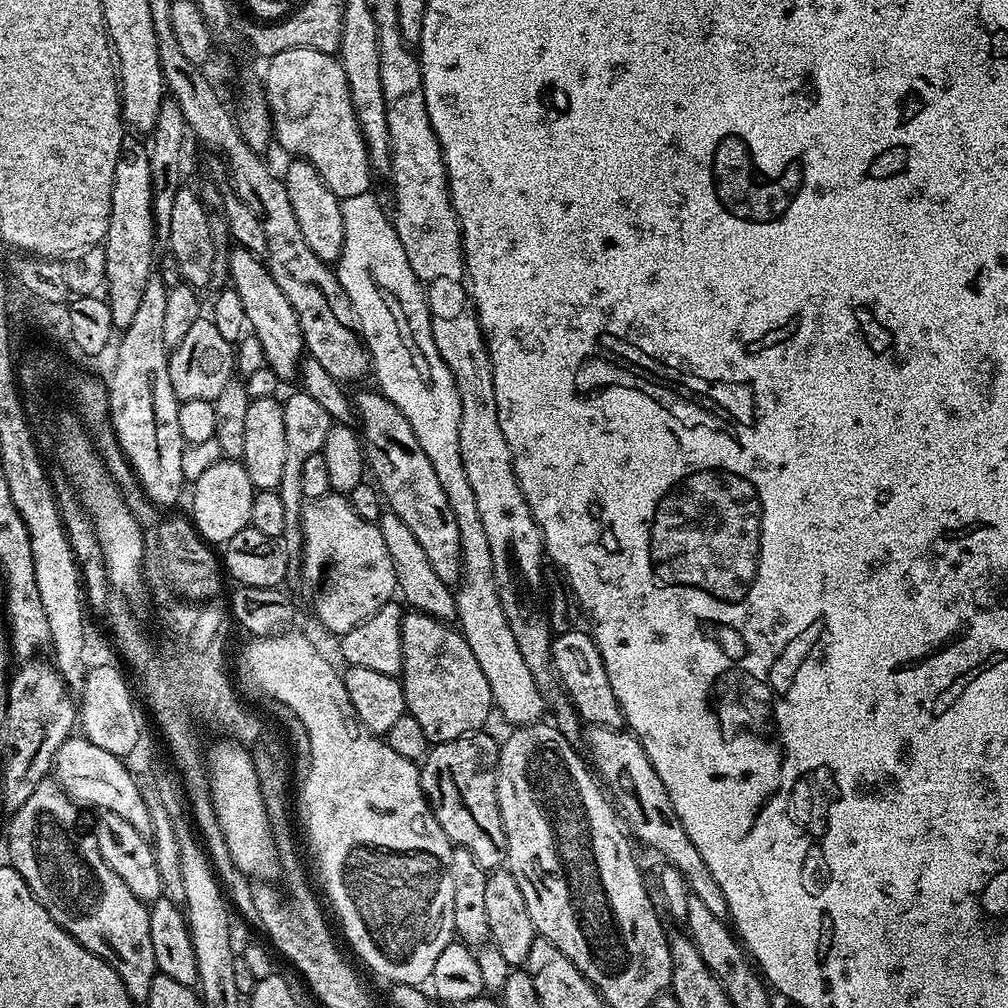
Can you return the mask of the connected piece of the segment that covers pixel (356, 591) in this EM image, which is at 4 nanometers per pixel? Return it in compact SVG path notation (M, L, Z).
M329 494L308 500L304 506L304 512L300 516L300 529L304 535L302 569L304 568L304 584L308 587L308 600L312 603L313 614L320 619L320 624L326 631L336 632L335 635L337 637L345 636L350 630L354 630L354 626L366 622L366 618L370 618L375 612L382 610L382 606L389 604L393 597L397 595L398 589L396 587L396 575L394 574L394 562L390 558L390 550L386 550L386 541L382 539L379 523L371 524L366 522L366 518L362 518L362 514L358 514L358 510L354 510L351 499L347 495Z

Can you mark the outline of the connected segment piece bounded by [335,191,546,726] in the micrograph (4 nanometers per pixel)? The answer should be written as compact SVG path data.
M366 191L362 194L354 194L354 198L346 198L340 201L342 229L345 230L345 238L342 242L338 267L335 269L336 277L342 282L342 290L346 290L346 294L354 306L356 321L360 323L360 335L364 343L367 344L368 352L372 356L372 372L374 373L374 377L376 376L377 382L380 383L377 384L379 391L384 393L387 400L394 402L394 406L398 406L398 410L402 410L402 414L406 414L406 418L414 430L414 438L418 438L419 444L422 445L422 450L426 450L426 458L430 458L430 466L434 466L434 474L438 474L438 482L442 482L442 490L446 490L446 502L450 502L450 510L454 510L454 522L458 522L458 538L460 539L460 582L454 592L456 597L456 620L458 621L459 631L463 632L470 650L474 650L474 658L478 658L478 666L482 666L482 674L486 674L486 682L490 682L492 699L498 712L501 712L509 720L509 725L534 724L543 717L540 716L543 712L545 715L546 701L544 695L541 694L534 682L534 674L530 674L530 669L526 666L525 659L522 658L522 650L518 650L518 642L514 638L514 630L510 630L508 615L502 610L502 602L500 601L498 586L494 578L494 557L490 554L490 541L486 538L486 529L482 526L482 514L478 514L478 501L474 499L474 490L470 486L470 482L466 479L466 469L462 467L462 450L458 446L458 422L462 418L462 402L458 398L458 386L454 382L454 378L450 374L446 362L442 362L442 354L438 354L438 346L434 346L434 334L430 330L432 319L428 313L428 300L424 296L424 285L420 283L420 279L414 274L414 270L410 270L410 261L406 258L406 250L402 250L402 242L396 233L396 226L393 219L389 216L389 213L388 216L384 213L383 208L372 195L371 191Z

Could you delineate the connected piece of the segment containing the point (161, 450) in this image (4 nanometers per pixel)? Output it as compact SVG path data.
M153 268L146 280L146 287L142 292L137 313L134 314L130 326L123 329L122 338L115 345L115 348L117 347L116 360L112 376L108 378L109 412L119 445L139 487L142 486L150 501L160 506L174 505L179 500L183 488L186 488L186 481L182 474L182 454L186 445L178 421L178 410L181 403L171 385L168 364L169 349L163 341L163 321L168 291L160 270Z

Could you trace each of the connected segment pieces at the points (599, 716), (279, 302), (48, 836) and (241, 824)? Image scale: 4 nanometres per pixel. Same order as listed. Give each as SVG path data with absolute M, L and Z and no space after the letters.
M580 631L562 632L553 639L552 667L556 669L556 678L585 725L623 729L624 715L618 706L618 698L614 698L614 690L610 690L610 678L606 678L602 654L591 635Z
M233 247L229 254L230 284L238 290L238 298L242 298L242 306L246 310L248 328L262 344L265 351L265 362L272 368L280 382L295 381L298 369L305 359L306 349L304 335L298 322L298 314L294 314L294 306L290 306L290 298L278 290L278 282L268 273L267 263L243 247Z
M49 778L44 780L38 790L34 790L34 794L30 794L30 799L25 805L20 807L16 812L11 813L12 821L8 824L8 860L7 863L16 869L18 874L22 874L22 878L30 886L30 890L38 898L38 902L46 910L46 914L50 914L50 918L54 918L54 922L58 922L60 928L66 929L73 938L82 946L86 946L86 950L90 950L95 956L101 956L105 962L116 971L118 978L122 978L122 982L126 986L126 990L130 994L130 998L137 1002L147 1001L150 994L150 986L152 980L158 975L158 969L154 962L154 946L150 942L150 914L148 913L149 905L145 901L134 898L134 894L130 894L126 882L122 882L122 878L118 878L118 874L114 874L114 870L110 870L110 866L106 866L106 862L100 860L100 855L95 850L88 850L84 860L72 860L72 840L68 835L72 832L72 808L70 797L65 794L64 789L56 783L55 779Z
M224 740L212 753L207 753L209 784L221 832L225 835L231 858L238 870L249 878L268 882L273 879L271 876L275 872L281 871L281 864L277 860L268 810L260 789L258 764L252 761L251 756L243 746Z

